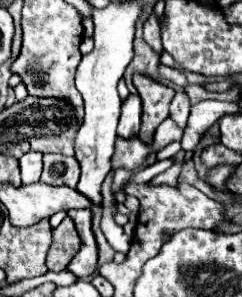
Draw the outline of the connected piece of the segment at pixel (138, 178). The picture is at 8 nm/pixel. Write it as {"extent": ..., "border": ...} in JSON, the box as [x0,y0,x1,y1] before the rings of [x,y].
{"extent":[126,159,172,183],"border":[[[172,159],[158,161],[158,163],[154,163],[154,165],[150,165],[150,167],[144,167],[144,169],[136,171],[136,173],[132,173],[132,177],[130,177],[126,183],[146,183],[146,181],[150,181],[154,175],[166,171],[170,165],[172,165]]]}

